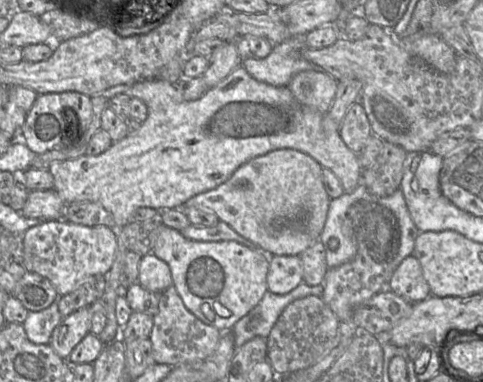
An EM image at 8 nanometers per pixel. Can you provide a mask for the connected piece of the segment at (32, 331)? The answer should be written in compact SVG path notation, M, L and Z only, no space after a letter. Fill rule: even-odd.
M56 300L49 308L38 312L29 312L22 325L31 343L44 345L49 344L53 330L63 319Z

